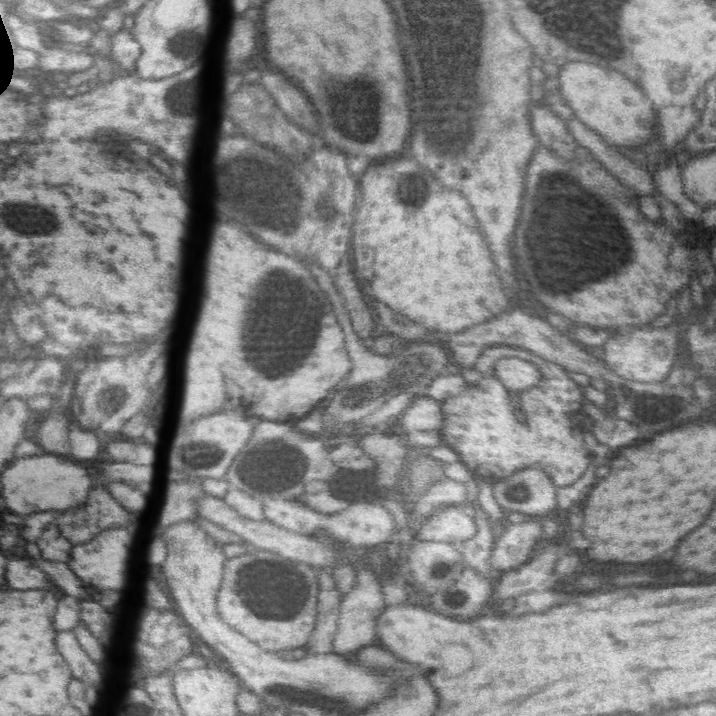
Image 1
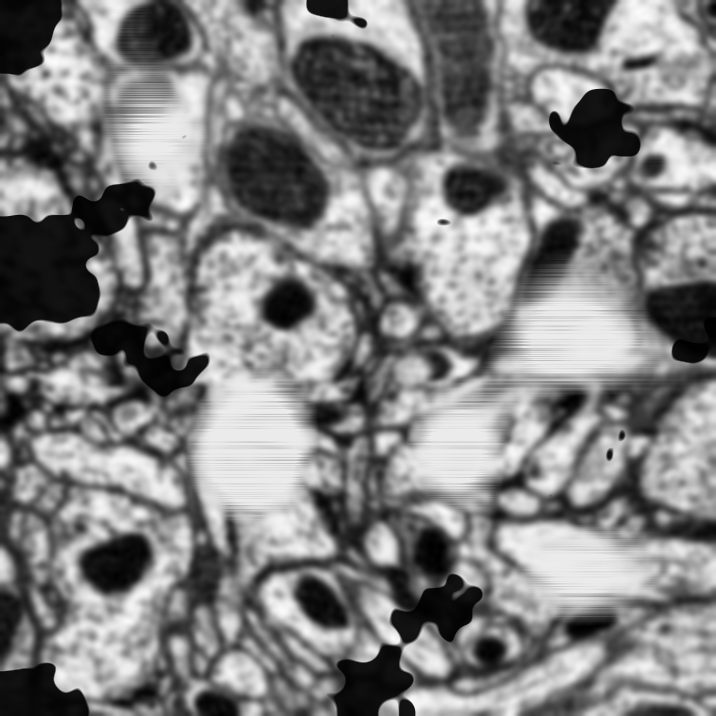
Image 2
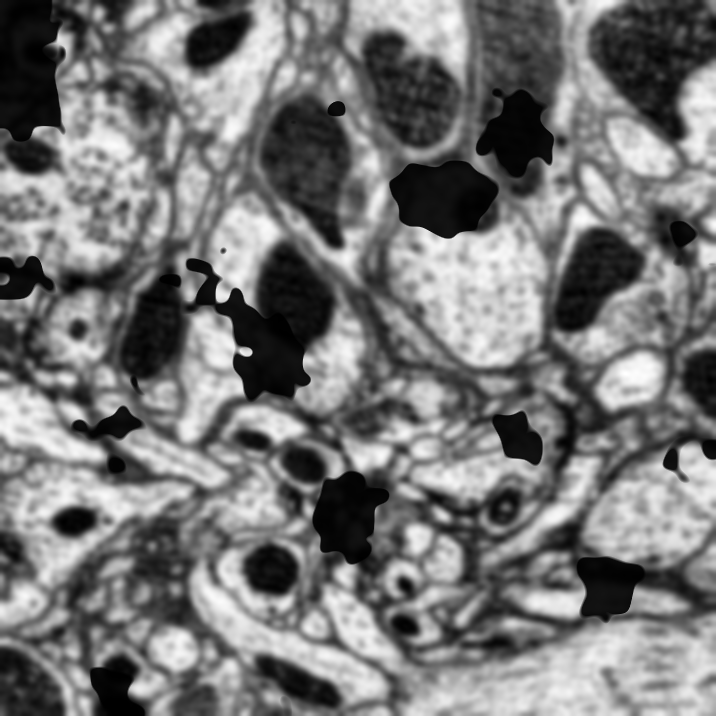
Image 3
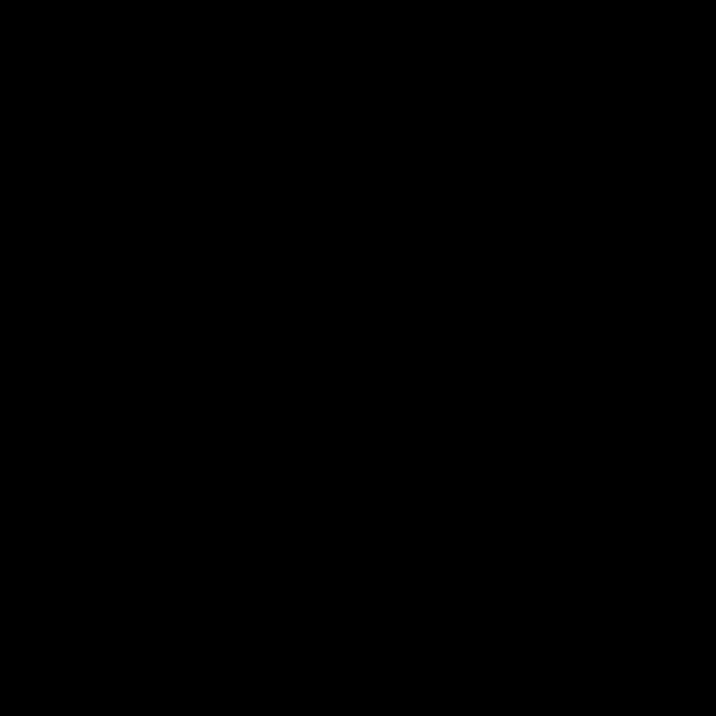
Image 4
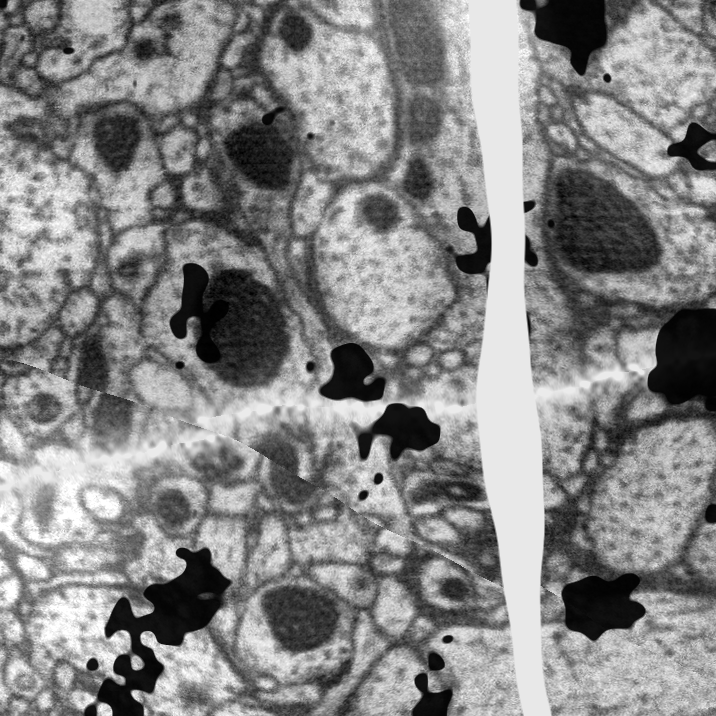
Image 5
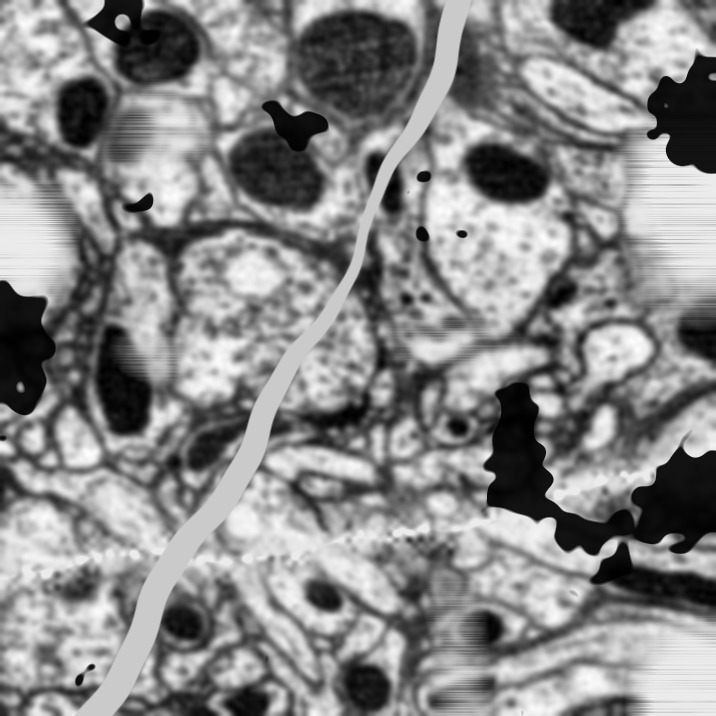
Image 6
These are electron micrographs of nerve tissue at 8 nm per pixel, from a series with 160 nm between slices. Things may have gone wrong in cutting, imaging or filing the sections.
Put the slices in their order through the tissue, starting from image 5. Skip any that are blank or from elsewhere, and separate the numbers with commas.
5, 1, 3, 2, 6

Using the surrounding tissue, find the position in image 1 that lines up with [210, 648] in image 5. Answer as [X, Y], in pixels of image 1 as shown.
[182, 622]

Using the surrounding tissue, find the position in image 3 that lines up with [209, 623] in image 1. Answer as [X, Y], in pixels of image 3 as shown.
[206, 590]

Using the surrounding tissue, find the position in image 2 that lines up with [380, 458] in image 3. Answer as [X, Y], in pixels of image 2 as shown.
[386, 450]

